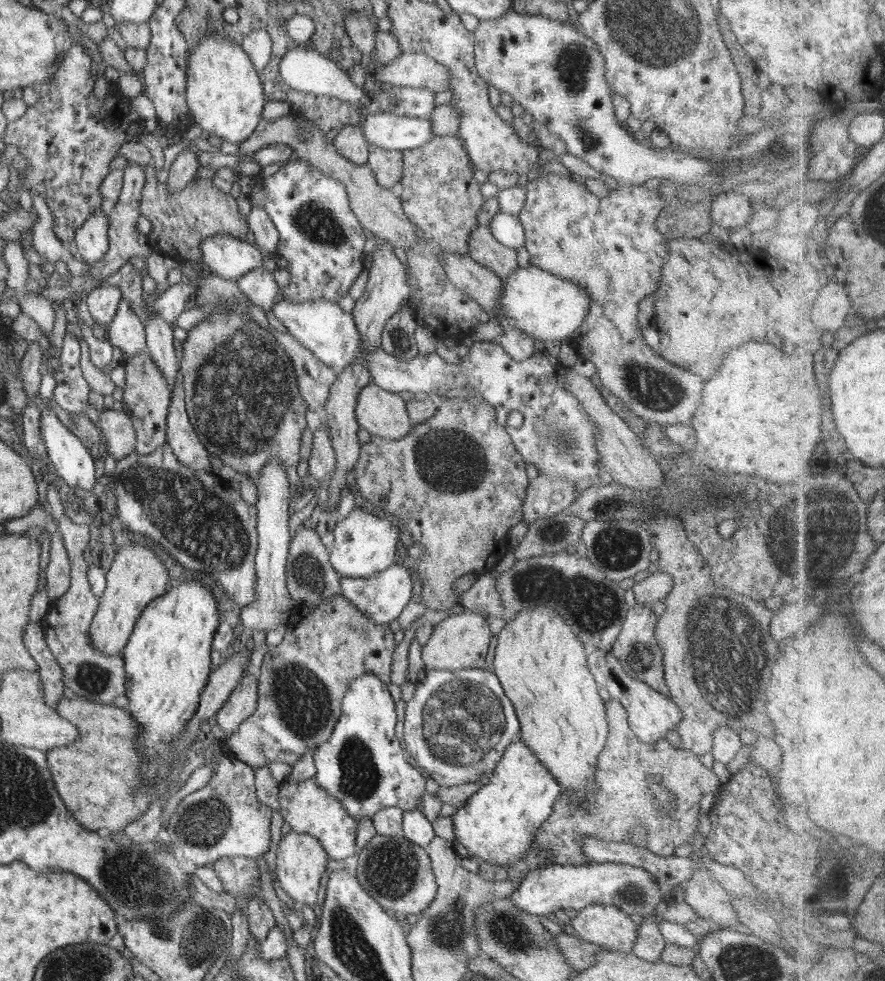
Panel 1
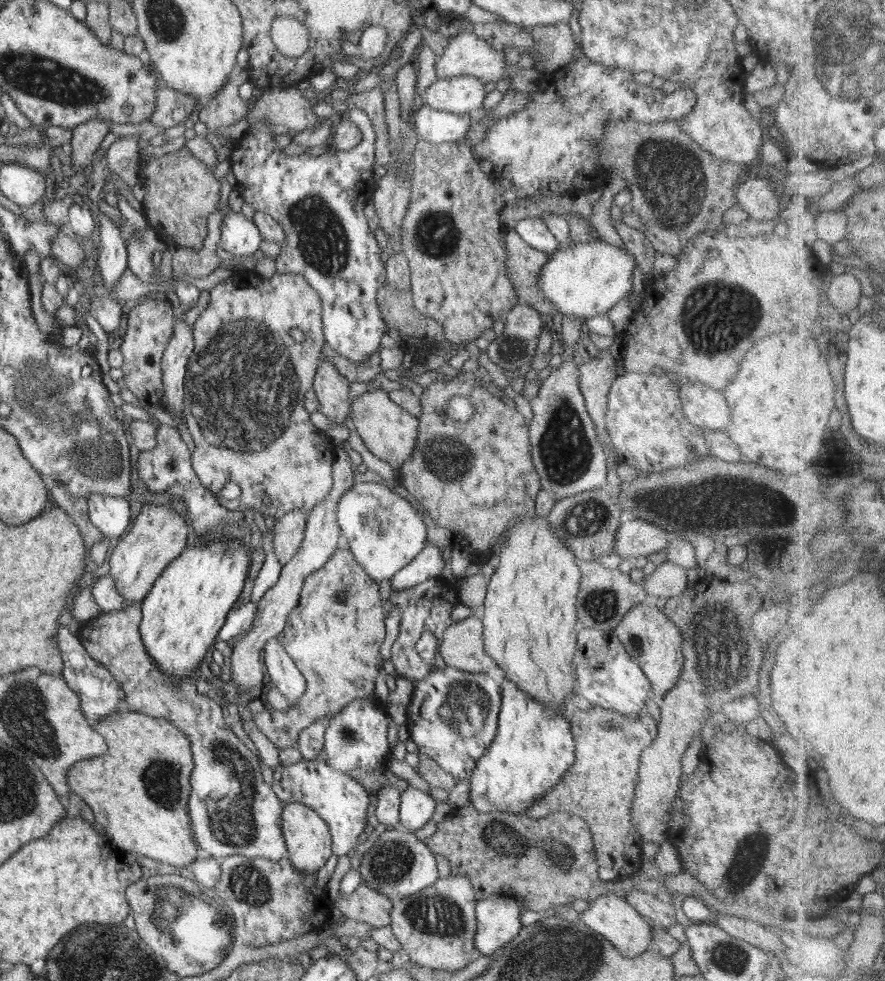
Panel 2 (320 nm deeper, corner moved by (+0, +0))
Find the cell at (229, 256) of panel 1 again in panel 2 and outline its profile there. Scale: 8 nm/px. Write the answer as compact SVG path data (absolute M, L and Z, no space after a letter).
M230 210L223 218L218 244L236 256L250 256L263 243L259 228L241 212Z

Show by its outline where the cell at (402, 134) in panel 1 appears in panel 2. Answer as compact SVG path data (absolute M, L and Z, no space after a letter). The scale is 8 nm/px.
M418 106L413 124L419 138L431 143L461 142L466 140L471 117L469 113L449 113L428 106Z

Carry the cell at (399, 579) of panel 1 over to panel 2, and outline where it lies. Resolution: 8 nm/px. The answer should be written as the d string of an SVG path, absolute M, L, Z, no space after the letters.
M428 542L416 558L410 562L410 565L406 565L390 579L391 594L394 591L409 589L426 580L439 578L442 569L446 565L442 555L442 551L438 546Z

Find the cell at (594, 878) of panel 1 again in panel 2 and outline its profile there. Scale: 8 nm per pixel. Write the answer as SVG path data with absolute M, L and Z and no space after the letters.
M496 896L476 899L475 949L484 956L491 956L520 934L520 909L525 908L509 896Z

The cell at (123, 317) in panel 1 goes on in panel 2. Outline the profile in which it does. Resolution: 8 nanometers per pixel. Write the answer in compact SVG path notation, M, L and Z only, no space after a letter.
M99 214L100 251L98 264L101 268L105 286L112 286L118 282L120 276L127 269L127 248L120 237L120 227L116 226L110 216Z

